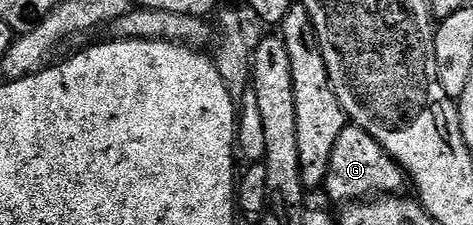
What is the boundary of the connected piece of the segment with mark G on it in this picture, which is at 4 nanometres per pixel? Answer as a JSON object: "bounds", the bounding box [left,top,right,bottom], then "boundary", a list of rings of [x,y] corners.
{"bounds":[325,125,405,205],"boundary":[[[349,125],[339,135],[337,145],[333,149],[331,168],[327,171],[325,188],[342,205],[352,201],[363,201],[380,193],[395,193],[405,179],[405,171],[398,160],[387,152],[378,138],[375,139],[363,127]]]}

